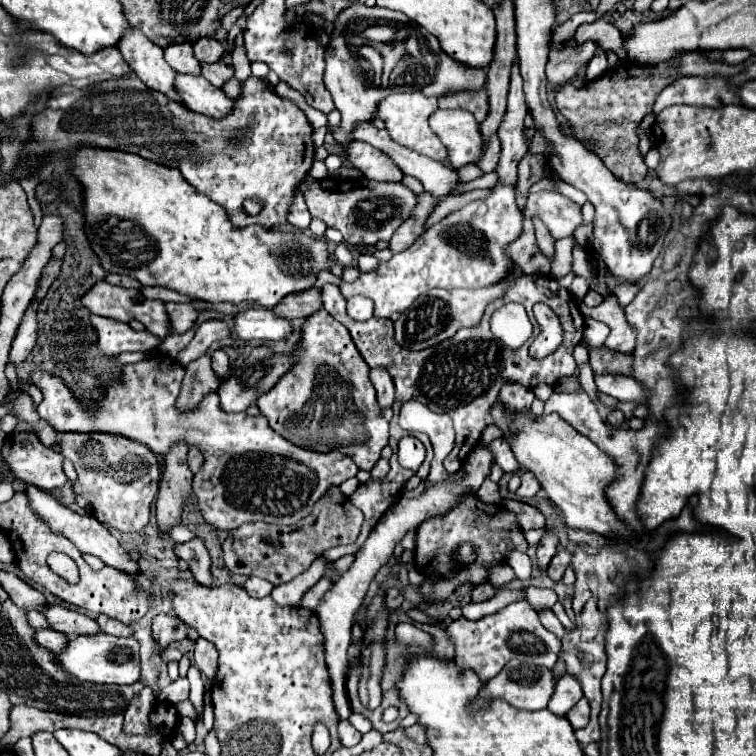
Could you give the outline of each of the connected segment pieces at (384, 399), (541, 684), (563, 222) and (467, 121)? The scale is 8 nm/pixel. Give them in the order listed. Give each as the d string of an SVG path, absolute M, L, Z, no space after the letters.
M372 367L370 369L370 381L374 383L374 389L378 393L380 407L392 407L392 403L394 403L394 383L392 383L390 375L382 367Z
M512 659L510 663L506 663L506 667L494 679L490 679L484 685L478 703L472 703L472 705L474 707L486 707L490 697L500 697L500 699L506 699L516 709L540 711L540 709L544 709L548 705L548 701L550 701L550 697L554 693L554 685L556 685L556 679L554 679L550 669L538 667L538 665L528 665L528 663L522 663L518 659Z
M554 191L530 193L524 209L526 217L542 219L554 239L570 237L574 229L582 223L582 211L568 197Z
M438 109L430 117L430 127L448 147L452 167L460 169L470 163L476 165L482 159L482 133L478 131L478 121L470 111Z

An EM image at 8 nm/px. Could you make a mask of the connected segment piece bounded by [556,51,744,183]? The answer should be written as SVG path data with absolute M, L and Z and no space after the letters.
M688 51L666 63L656 65L640 65L624 59L620 65L608 69L602 77L588 81L584 87L576 89L572 83L566 83L556 93L556 107L568 119L572 135L584 143L584 147L596 153L602 163L612 171L614 177L626 183L640 183L648 167L644 165L644 157L638 151L638 123L652 113L652 105L656 95L680 79L682 75L736 75L744 69L744 65L728 65L722 61L712 61L704 51Z

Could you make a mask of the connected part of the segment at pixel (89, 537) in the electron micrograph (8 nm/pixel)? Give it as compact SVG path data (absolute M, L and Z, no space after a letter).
M28 487L26 495L28 495L30 505L34 507L34 511L50 525L50 529L52 529L54 533L58 531L60 535L68 537L68 539L78 547L78 551L98 555L106 565L116 567L116 569L120 569L120 571L124 571L124 573L128 573L128 575L138 575L138 573L140 573L138 563L126 553L126 549L120 547L120 543L110 535L110 531L108 531L98 519L94 519L92 515L78 515L78 513L74 513L72 509L68 509L66 505L62 505L62 503L60 503L58 499L54 499L52 495L40 491L38 487Z

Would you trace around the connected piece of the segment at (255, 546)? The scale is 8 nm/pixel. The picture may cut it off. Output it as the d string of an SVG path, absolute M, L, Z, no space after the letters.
M332 487L316 505L314 511L298 521L296 525L266 525L266 523L244 523L234 531L228 531L224 549L224 563L232 573L254 575L280 585L292 581L296 575L306 571L314 559L326 549L342 543L354 543L360 535L362 511L358 511L341 493L339 487Z

